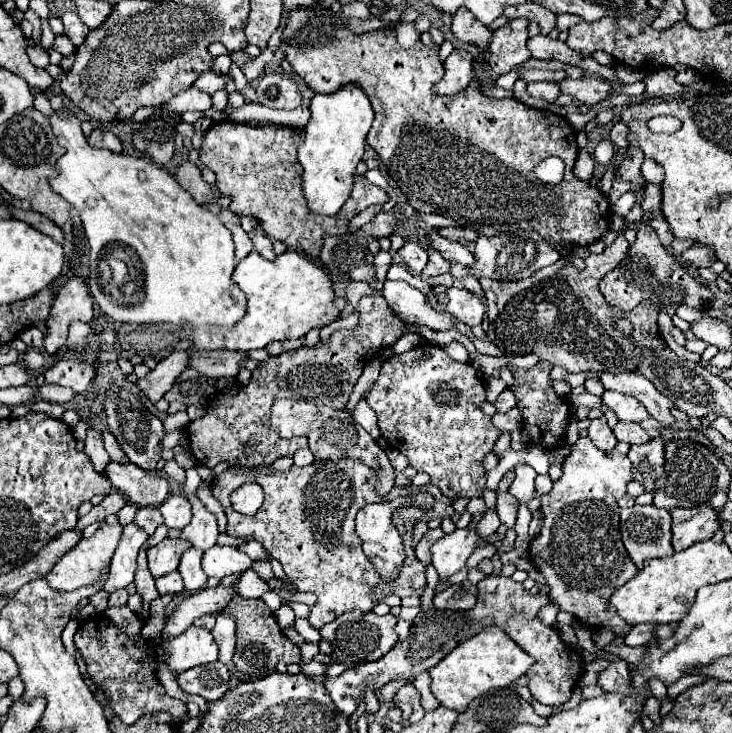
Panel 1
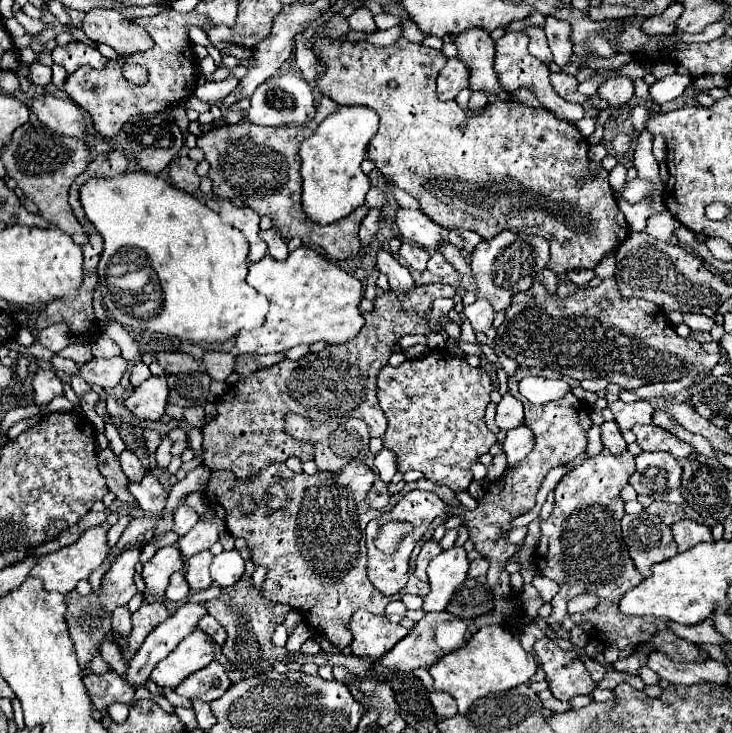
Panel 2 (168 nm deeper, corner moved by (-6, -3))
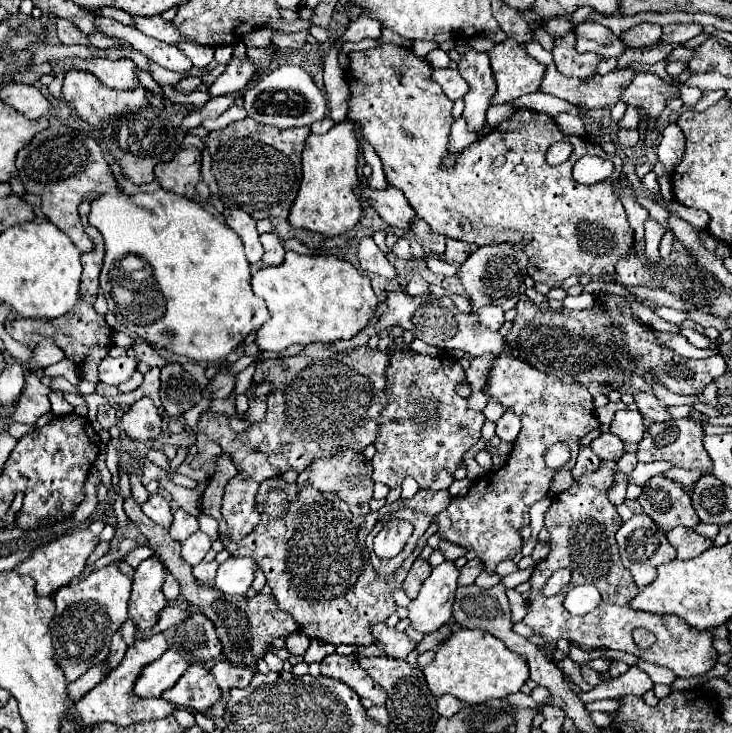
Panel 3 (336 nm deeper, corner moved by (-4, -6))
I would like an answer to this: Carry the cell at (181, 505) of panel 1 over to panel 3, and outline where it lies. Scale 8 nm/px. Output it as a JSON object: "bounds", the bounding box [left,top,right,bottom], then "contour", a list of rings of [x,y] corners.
{"bounds":[169,508,199,542],"contour":[[[177,508],[175,514],[173,514],[173,524],[169,528],[169,534],[173,540],[177,542],[183,542],[185,538],[189,538],[193,532],[199,530],[199,524],[197,524],[197,518],[187,514],[185,510]]]}

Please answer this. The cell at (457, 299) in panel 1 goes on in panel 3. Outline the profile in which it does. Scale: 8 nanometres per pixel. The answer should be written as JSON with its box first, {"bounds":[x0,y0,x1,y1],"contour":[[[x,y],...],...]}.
{"bounds":[475,306,505,330],"contour":[[[483,306],[475,312],[477,316],[477,322],[485,328],[485,330],[499,330],[501,324],[505,322],[503,320],[503,310],[497,308],[497,306]]]}

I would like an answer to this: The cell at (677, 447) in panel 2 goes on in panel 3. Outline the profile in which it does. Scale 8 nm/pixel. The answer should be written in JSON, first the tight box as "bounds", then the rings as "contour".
{"bounds":[637,418,711,474],"contour":[[[681,418],[681,420],[669,420],[669,422],[659,422],[659,424],[651,424],[637,448],[637,460],[639,462],[655,462],[655,460],[665,460],[671,462],[673,466],[681,466],[681,468],[699,468],[703,474],[711,474],[711,460],[703,448],[701,442],[703,430],[701,430],[701,422],[699,420],[691,420],[691,418]]]}

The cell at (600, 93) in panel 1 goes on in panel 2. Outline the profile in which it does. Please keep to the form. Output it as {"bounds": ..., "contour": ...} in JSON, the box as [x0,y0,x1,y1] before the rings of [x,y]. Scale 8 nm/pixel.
{"bounds":[597,77,633,107],"contour":[[[611,77],[599,87],[597,95],[609,101],[609,105],[619,107],[633,97],[633,81],[629,77]]]}

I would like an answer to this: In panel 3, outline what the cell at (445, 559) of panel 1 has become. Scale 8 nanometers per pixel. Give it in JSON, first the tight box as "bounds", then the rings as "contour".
{"bounds":[407,560,459,634],"contour":[[[445,560],[431,570],[429,578],[421,586],[419,596],[407,608],[413,628],[423,634],[429,634],[449,622],[457,578],[459,568],[451,560]]]}

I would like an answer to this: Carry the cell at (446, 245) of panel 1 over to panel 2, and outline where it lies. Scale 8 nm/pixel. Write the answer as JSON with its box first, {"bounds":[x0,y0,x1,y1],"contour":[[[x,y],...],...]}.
{"bounds":[395,207,445,249],"contour":[[[399,207],[395,223],[397,223],[401,235],[407,241],[417,243],[417,245],[427,247],[427,249],[437,249],[439,243],[441,243],[441,237],[445,235],[443,227],[433,223],[419,209],[403,209],[403,207]]]}

